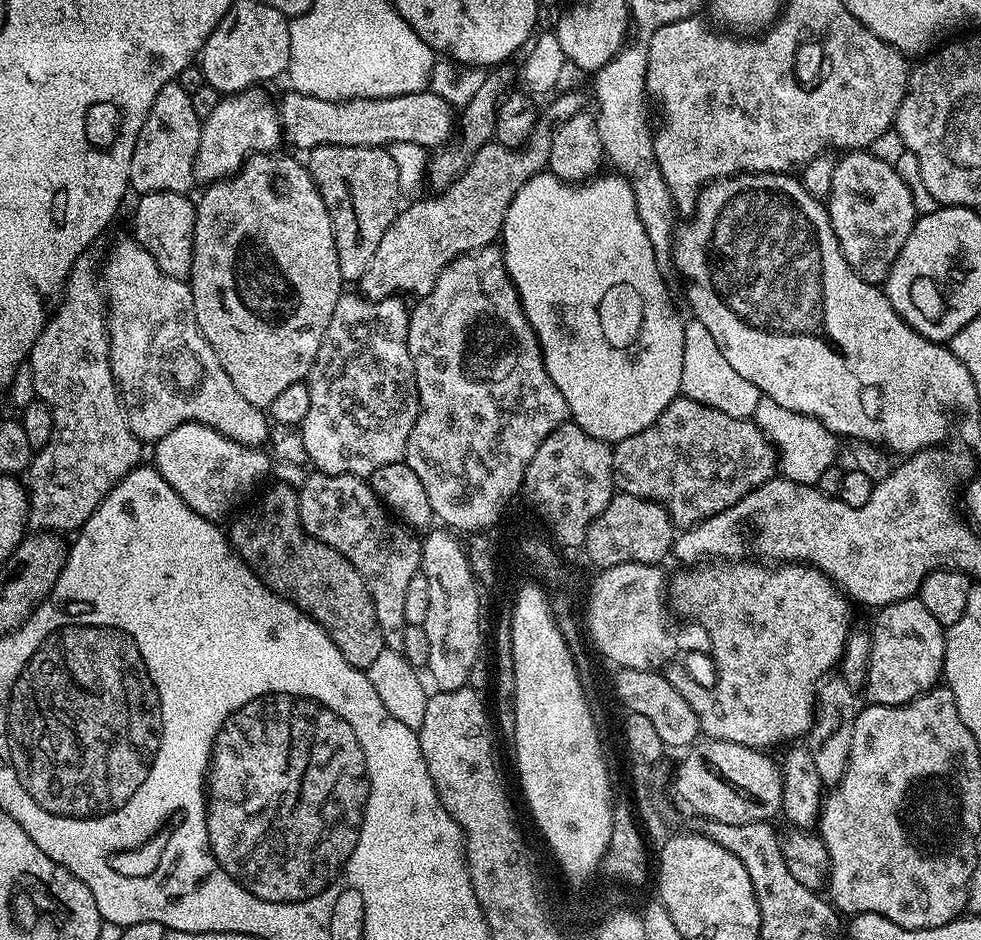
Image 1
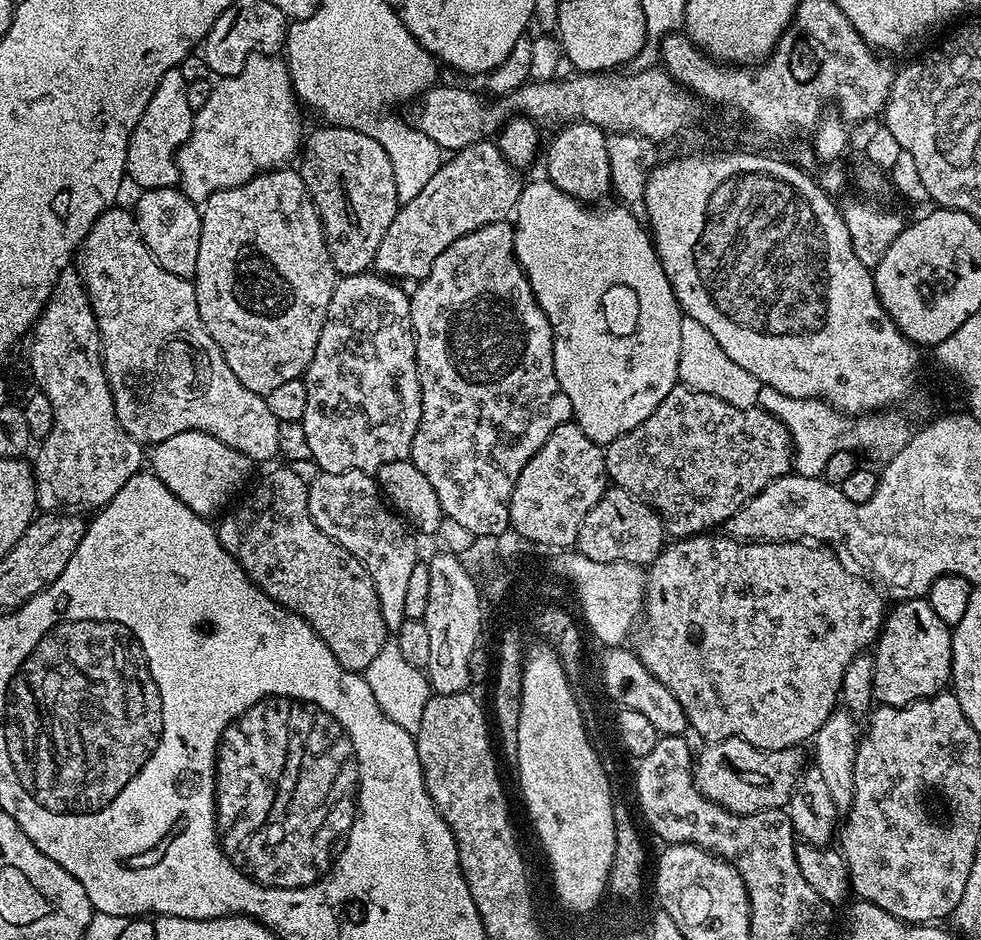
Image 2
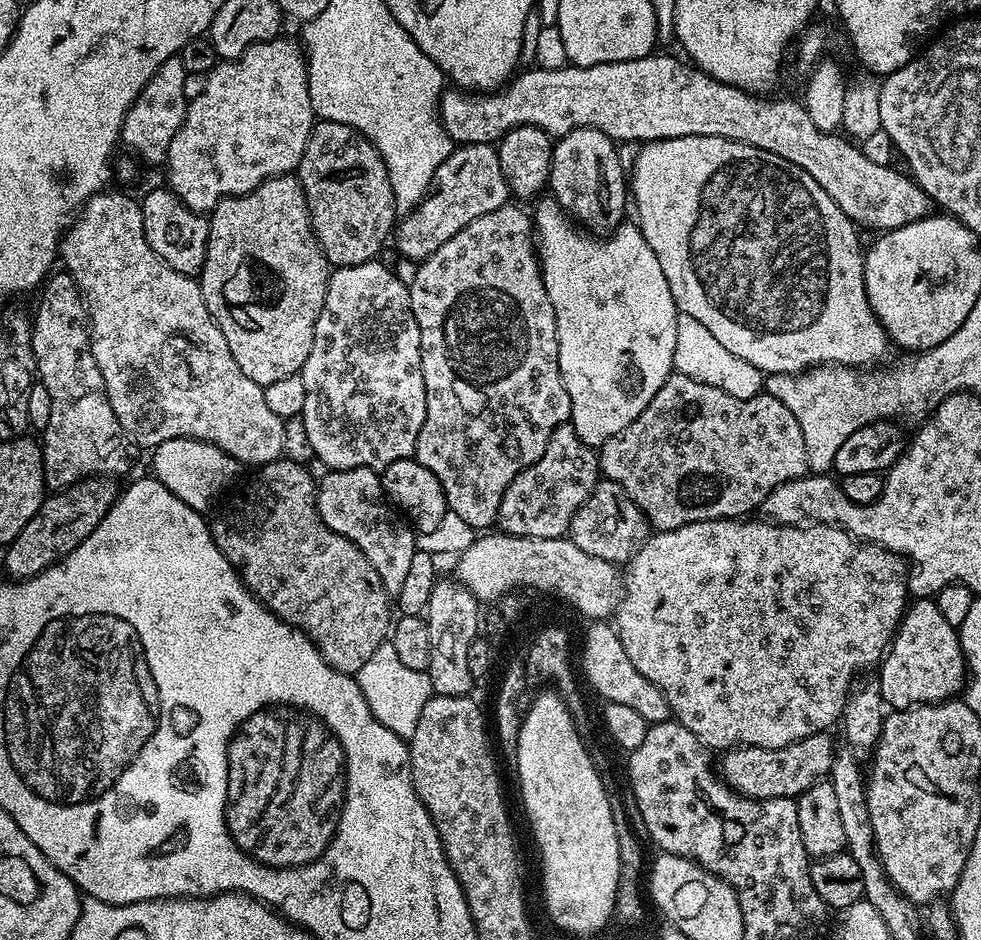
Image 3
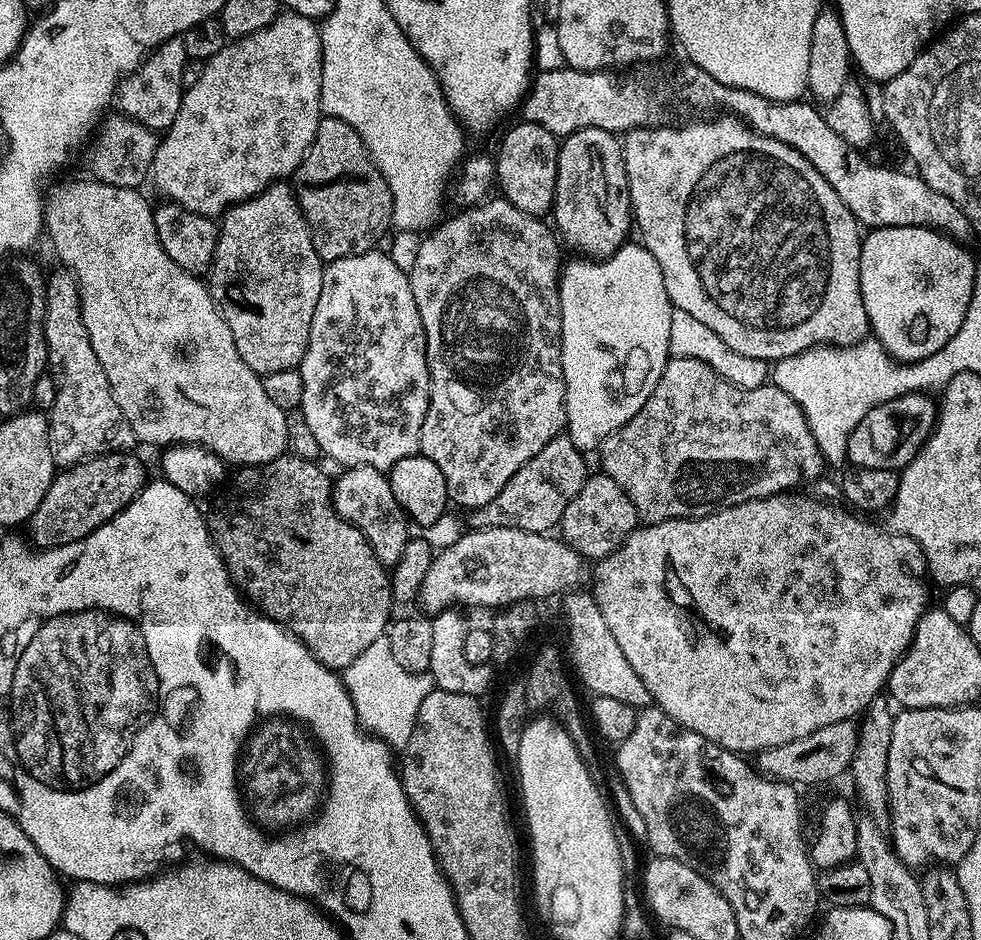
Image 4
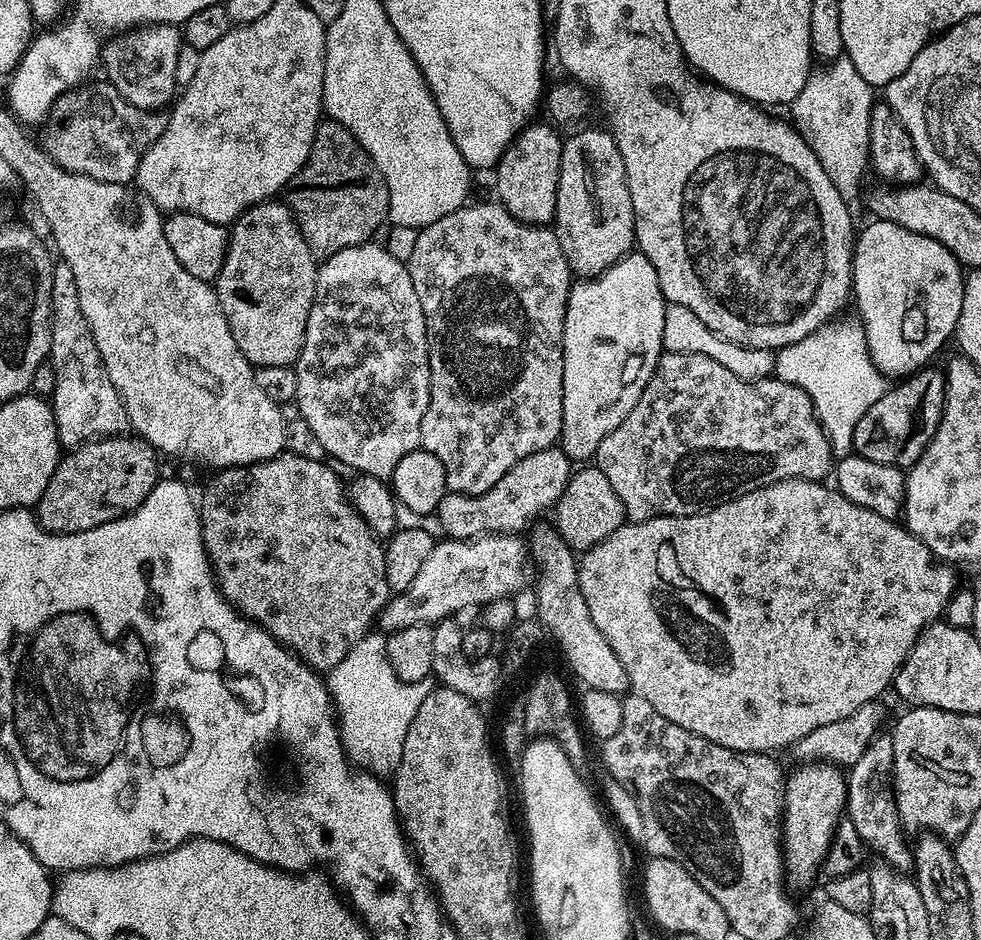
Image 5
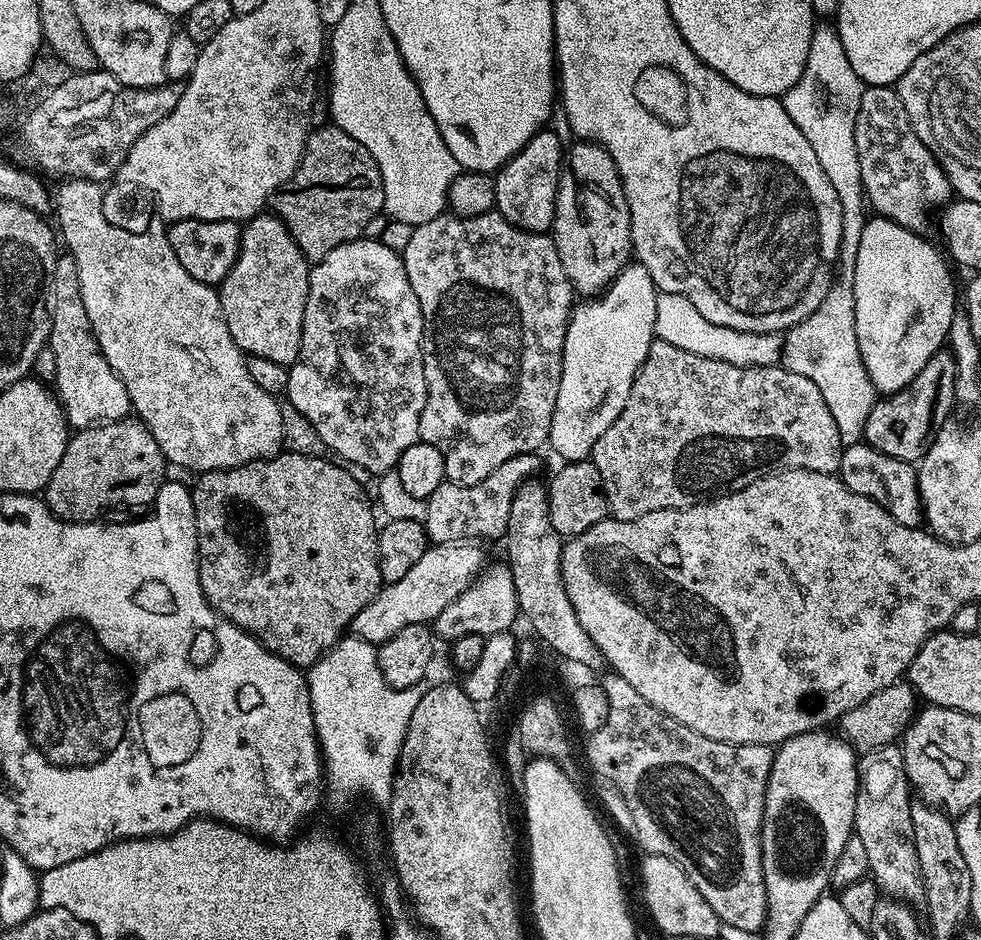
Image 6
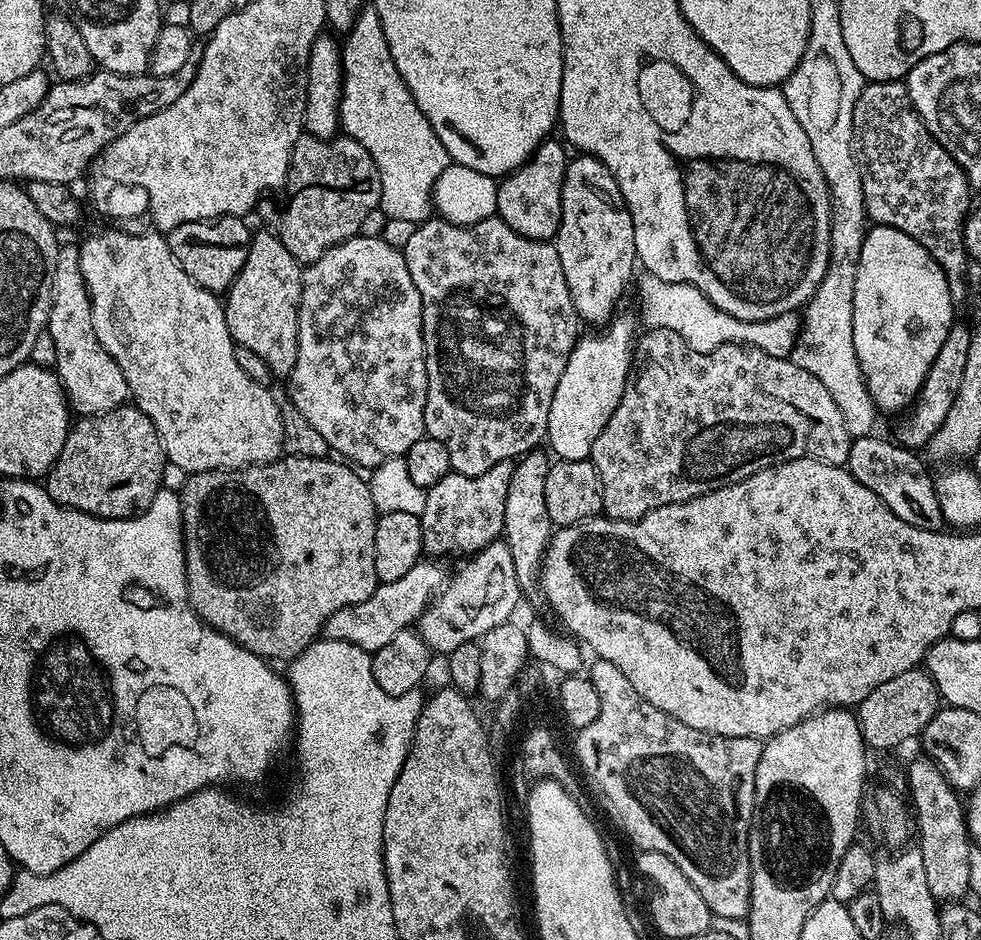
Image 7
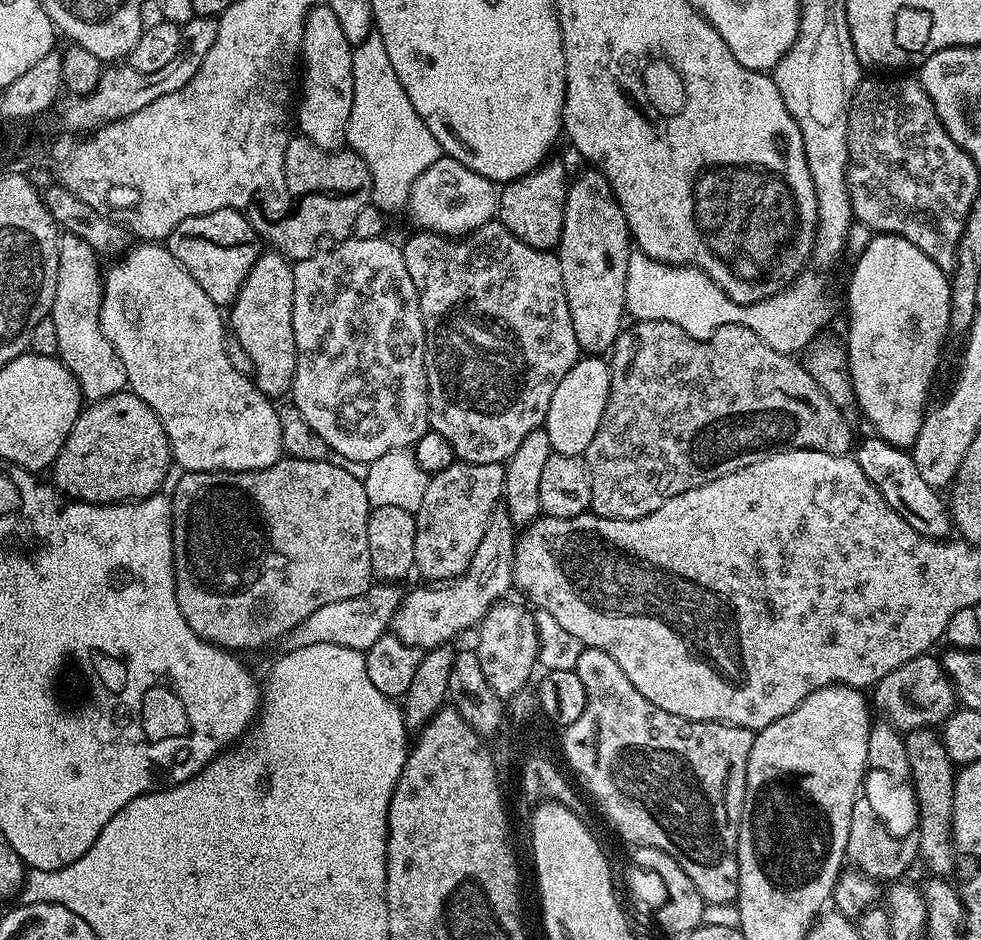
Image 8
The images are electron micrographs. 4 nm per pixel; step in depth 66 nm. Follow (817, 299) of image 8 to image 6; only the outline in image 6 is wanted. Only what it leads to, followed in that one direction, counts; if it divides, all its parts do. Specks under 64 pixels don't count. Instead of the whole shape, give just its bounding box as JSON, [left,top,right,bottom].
[654,292,782,368]

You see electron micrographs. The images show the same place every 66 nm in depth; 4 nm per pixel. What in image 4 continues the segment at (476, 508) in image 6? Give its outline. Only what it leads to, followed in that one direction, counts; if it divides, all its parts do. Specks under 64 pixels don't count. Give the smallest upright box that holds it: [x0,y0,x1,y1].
[471,434,590,533]

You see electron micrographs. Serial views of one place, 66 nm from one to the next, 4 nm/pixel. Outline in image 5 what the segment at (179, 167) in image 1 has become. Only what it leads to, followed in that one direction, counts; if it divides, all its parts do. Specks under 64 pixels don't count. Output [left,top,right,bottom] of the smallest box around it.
[102,24,182,110]

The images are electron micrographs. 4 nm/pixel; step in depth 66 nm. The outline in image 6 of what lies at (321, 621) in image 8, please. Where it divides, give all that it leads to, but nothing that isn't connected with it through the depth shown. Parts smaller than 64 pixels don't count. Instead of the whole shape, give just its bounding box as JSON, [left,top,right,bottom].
[350,542,486,646]

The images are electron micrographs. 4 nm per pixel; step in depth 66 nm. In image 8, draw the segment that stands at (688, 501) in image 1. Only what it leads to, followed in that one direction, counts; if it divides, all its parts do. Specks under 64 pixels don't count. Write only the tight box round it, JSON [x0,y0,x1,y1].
[584,320,854,520]

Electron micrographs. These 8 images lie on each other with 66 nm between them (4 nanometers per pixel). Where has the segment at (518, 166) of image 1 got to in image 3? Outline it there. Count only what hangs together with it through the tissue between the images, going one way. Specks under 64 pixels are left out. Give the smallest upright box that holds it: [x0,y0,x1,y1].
[395,144,509,262]

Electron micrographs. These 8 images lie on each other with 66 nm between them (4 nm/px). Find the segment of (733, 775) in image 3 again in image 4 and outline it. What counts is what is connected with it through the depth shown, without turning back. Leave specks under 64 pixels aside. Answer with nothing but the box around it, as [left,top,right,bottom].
[754,720,857,786]

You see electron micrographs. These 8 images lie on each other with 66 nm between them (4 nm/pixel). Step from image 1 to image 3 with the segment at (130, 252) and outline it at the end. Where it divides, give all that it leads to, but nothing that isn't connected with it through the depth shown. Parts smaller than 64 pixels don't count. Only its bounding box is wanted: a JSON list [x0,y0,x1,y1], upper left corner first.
[58,191,285,466]

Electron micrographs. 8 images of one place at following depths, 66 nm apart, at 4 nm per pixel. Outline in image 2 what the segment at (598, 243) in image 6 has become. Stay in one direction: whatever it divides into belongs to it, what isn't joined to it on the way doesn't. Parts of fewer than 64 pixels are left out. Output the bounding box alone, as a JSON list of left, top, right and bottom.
[546,122,612,202]

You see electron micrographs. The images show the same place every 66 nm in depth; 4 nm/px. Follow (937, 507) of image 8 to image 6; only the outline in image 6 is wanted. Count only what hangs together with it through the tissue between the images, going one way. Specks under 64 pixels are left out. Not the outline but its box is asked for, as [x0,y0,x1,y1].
[839,443,924,527]

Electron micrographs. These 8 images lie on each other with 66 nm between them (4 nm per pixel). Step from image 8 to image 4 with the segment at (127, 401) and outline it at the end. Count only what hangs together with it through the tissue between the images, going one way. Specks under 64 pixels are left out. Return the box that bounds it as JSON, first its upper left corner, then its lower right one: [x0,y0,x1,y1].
[26,450,146,550]

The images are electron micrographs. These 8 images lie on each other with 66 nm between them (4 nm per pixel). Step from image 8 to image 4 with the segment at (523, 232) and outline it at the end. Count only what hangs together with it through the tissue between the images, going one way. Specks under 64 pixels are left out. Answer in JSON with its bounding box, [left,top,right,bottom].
[494,119,561,217]

